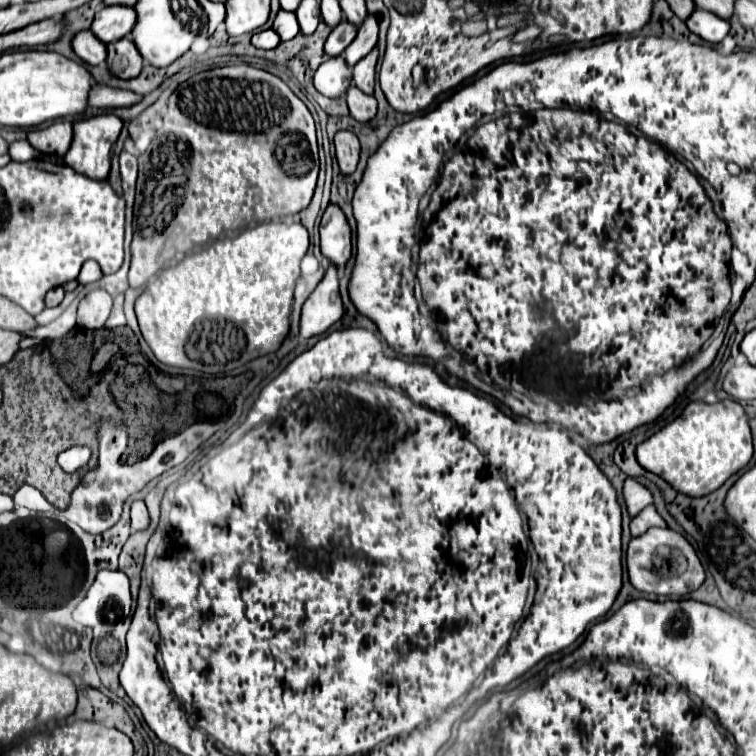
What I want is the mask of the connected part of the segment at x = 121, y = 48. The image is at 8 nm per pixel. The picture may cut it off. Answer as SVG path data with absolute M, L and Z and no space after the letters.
M131 38L107 44L107 68L117 78L135 78L143 68L143 58Z

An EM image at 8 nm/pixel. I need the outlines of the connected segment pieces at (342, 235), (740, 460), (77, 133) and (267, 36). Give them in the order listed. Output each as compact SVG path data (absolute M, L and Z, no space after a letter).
M329 202L329 206L325 208L319 232L323 256L343 268L345 262L351 258L351 228L343 210L337 204Z
M721 400L715 404L691 402L681 416L637 446L639 464L687 496L715 492L729 476L745 468L751 456L749 422L745 410L735 400Z
M113 114L77 120L73 124L73 142L65 154L65 164L93 180L105 180L111 168L109 152L121 128L123 122Z
M261 30L261 32L255 32L255 34L251 36L251 44L253 44L255 48L263 48L263 50L277 48L279 42L281 42L281 40L279 40L279 36L277 36L275 30Z

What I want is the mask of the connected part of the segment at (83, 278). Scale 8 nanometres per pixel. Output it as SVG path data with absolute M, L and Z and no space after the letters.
M87 260L81 268L81 274L79 274L79 284L89 284L89 282L97 282L101 280L103 272L99 268L99 264L95 260Z

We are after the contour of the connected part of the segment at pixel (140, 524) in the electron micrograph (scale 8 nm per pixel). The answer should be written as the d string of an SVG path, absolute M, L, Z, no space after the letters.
M137 500L133 502L131 506L131 528L137 532L137 530L145 530L149 526L149 512L147 512L147 506L143 500Z

